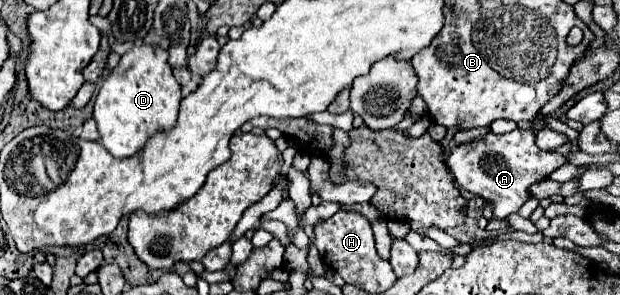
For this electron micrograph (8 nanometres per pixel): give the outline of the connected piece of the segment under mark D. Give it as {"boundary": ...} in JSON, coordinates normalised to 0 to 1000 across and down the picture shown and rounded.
{"boundary":[[[227,146],[208,166],[169,261],[153,329],[150,403],[160,431],[160,478],[182,532],[202,539],[218,525],[250,444],[282,424],[295,322],[269,200],[273,186],[260,159]]]}

